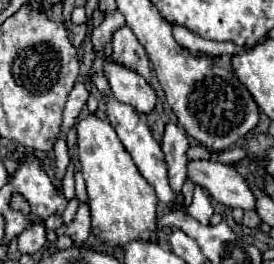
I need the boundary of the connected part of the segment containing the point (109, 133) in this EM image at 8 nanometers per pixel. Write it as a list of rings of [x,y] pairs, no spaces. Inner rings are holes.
[[[89,114],[77,122],[77,154],[81,164],[81,174],[85,178],[91,226],[103,242],[113,246],[125,246],[129,240],[141,238],[151,240],[157,218],[157,196],[155,190],[145,182],[133,164],[129,152],[123,148],[115,130],[109,122],[99,120]]]

